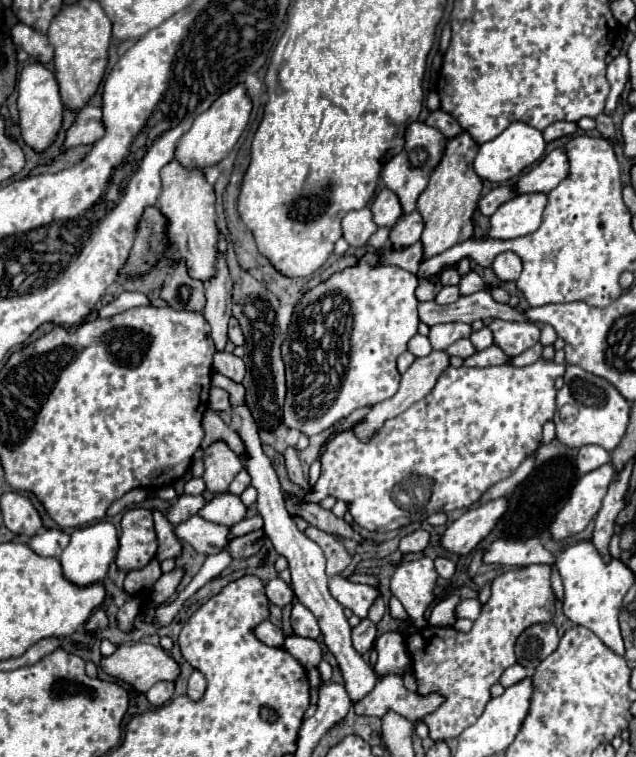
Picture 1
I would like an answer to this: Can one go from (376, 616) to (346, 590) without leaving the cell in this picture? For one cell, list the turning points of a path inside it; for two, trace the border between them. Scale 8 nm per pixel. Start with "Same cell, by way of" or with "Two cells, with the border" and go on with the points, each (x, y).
Two cells, with the border (367, 618), (369, 610), (373, 603), (375, 602), (375, 600), (378, 598), (379, 594)

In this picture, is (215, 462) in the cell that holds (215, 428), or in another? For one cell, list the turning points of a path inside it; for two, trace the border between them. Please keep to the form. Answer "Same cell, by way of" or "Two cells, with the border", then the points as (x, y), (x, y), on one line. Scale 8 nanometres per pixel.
Two cells, with the border (200, 449), (207, 449), (210, 445), (223, 441), (223, 444), (228, 445), (238, 455), (239, 460), (244, 462)

